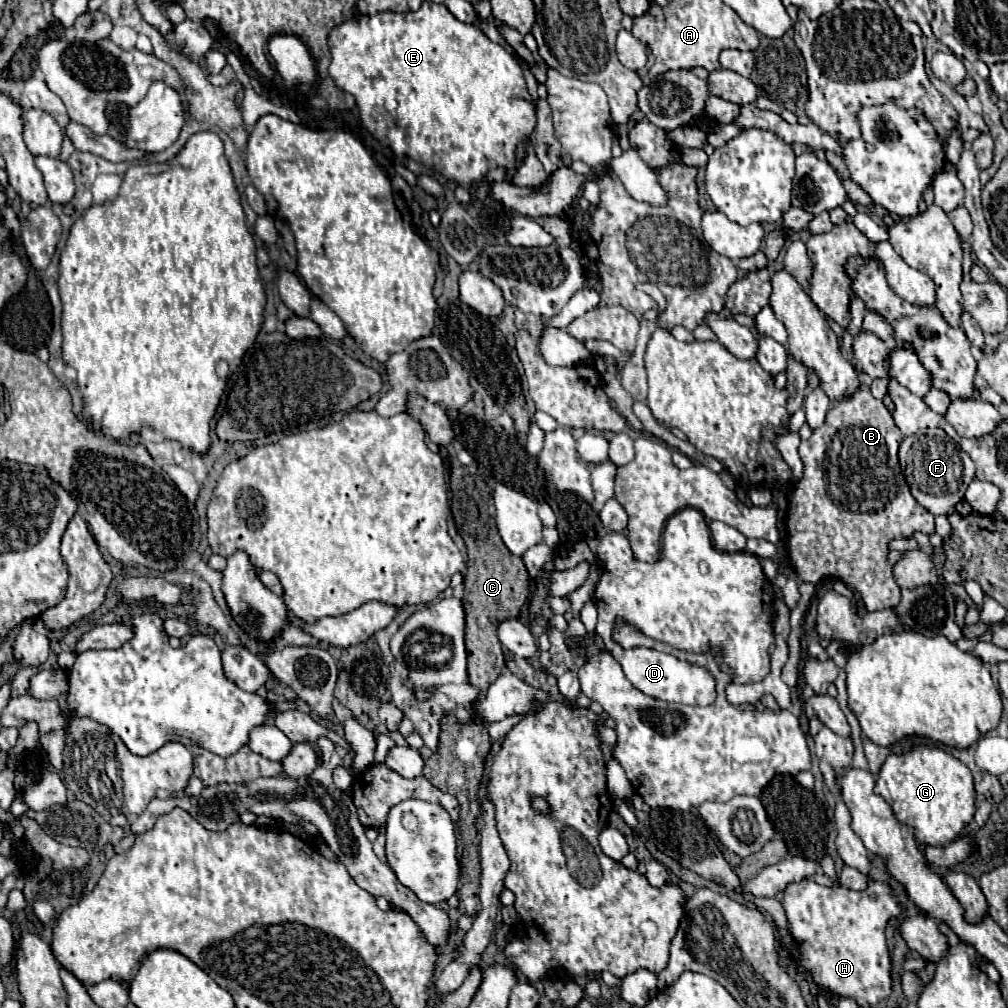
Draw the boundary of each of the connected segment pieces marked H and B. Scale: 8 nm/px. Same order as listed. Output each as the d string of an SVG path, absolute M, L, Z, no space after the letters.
M809 880L789 884L783 892L783 908L791 922L791 936L801 950L801 966L813 974L813 980L827 990L855 998L859 1004L877 1004L881 998L891 992L891 956L885 942L885 928L895 914L901 914L897 896L893 890L879 882L869 882L869 888L863 892L853 892L843 886L827 888Z
M859 384L851 396L835 400L827 412L825 424L813 430L809 440L801 442L799 456L803 462L803 474L795 482L787 514L789 560L799 584L819 584L823 578L833 576L861 594L867 612L887 610L899 604L899 586L893 578L893 564L887 560L889 542L909 538L915 532L923 532L927 536L935 534L935 516L917 504L901 472L897 458L901 440L903 434L899 432L891 412L871 394L869 386Z

